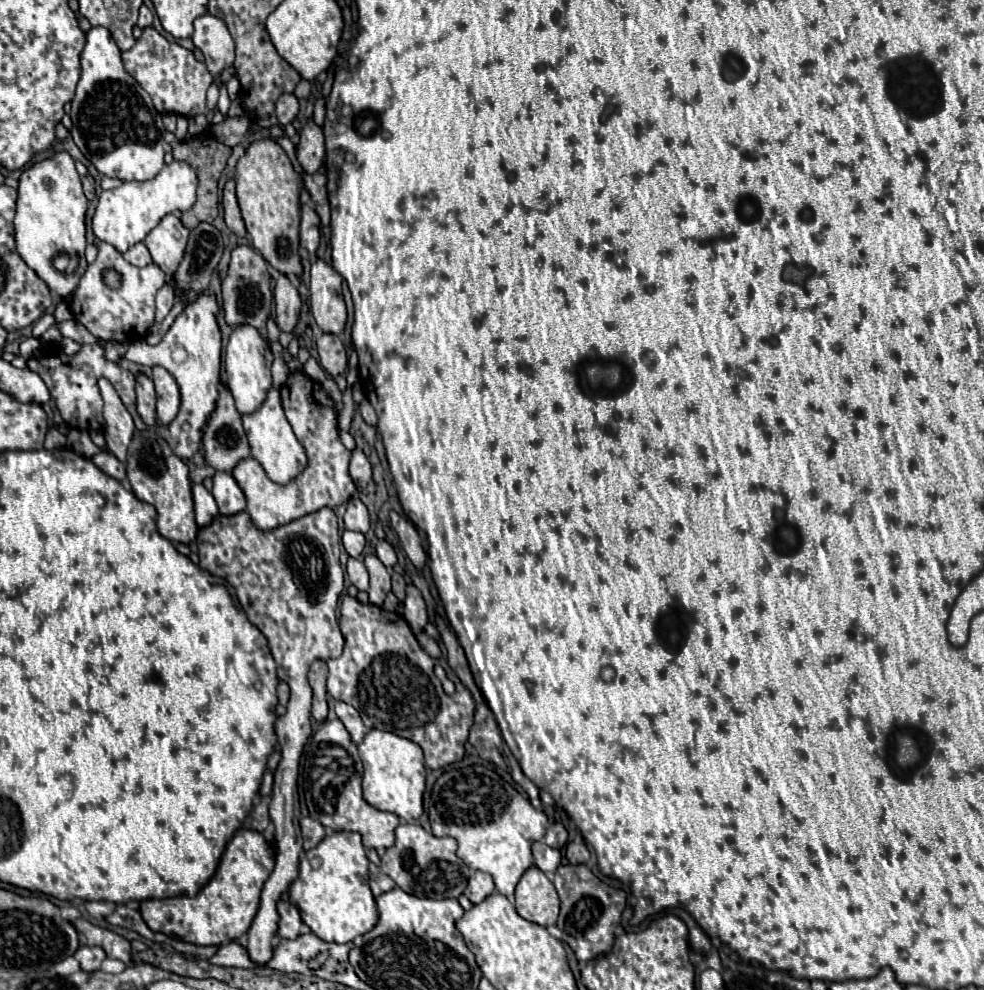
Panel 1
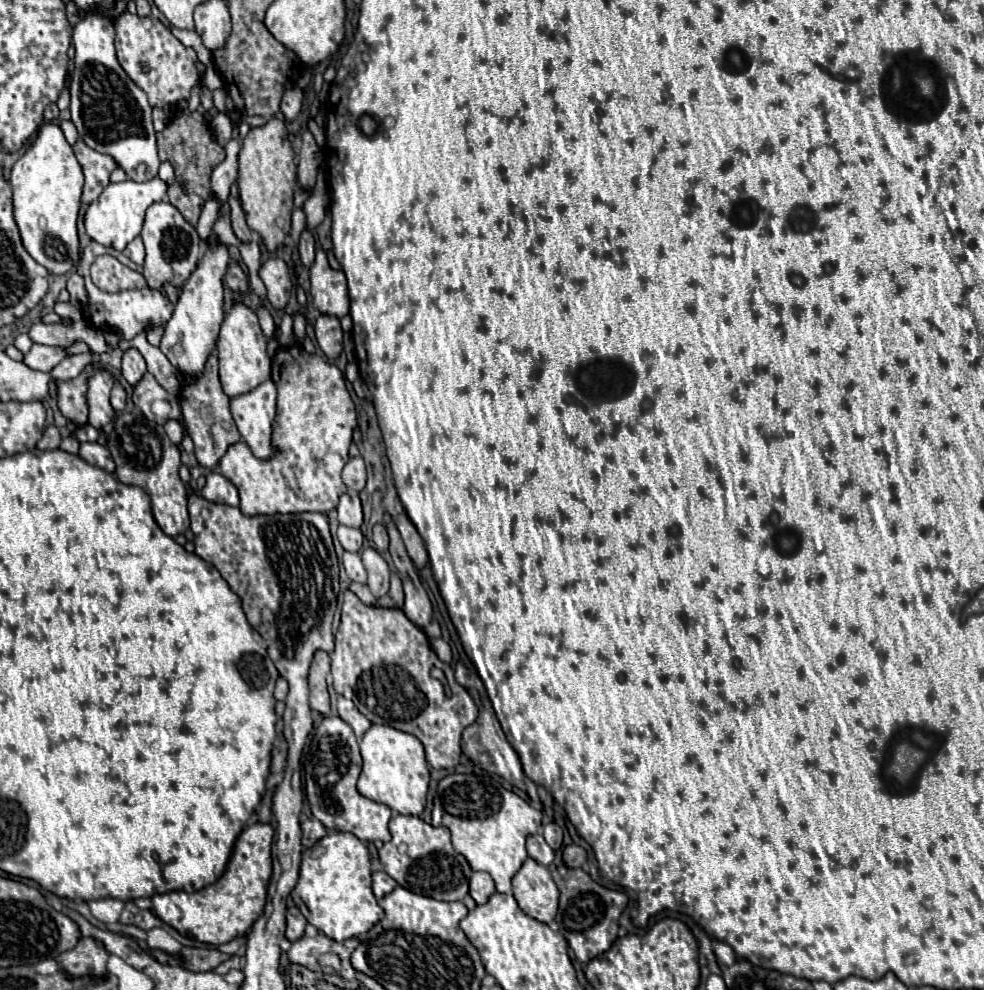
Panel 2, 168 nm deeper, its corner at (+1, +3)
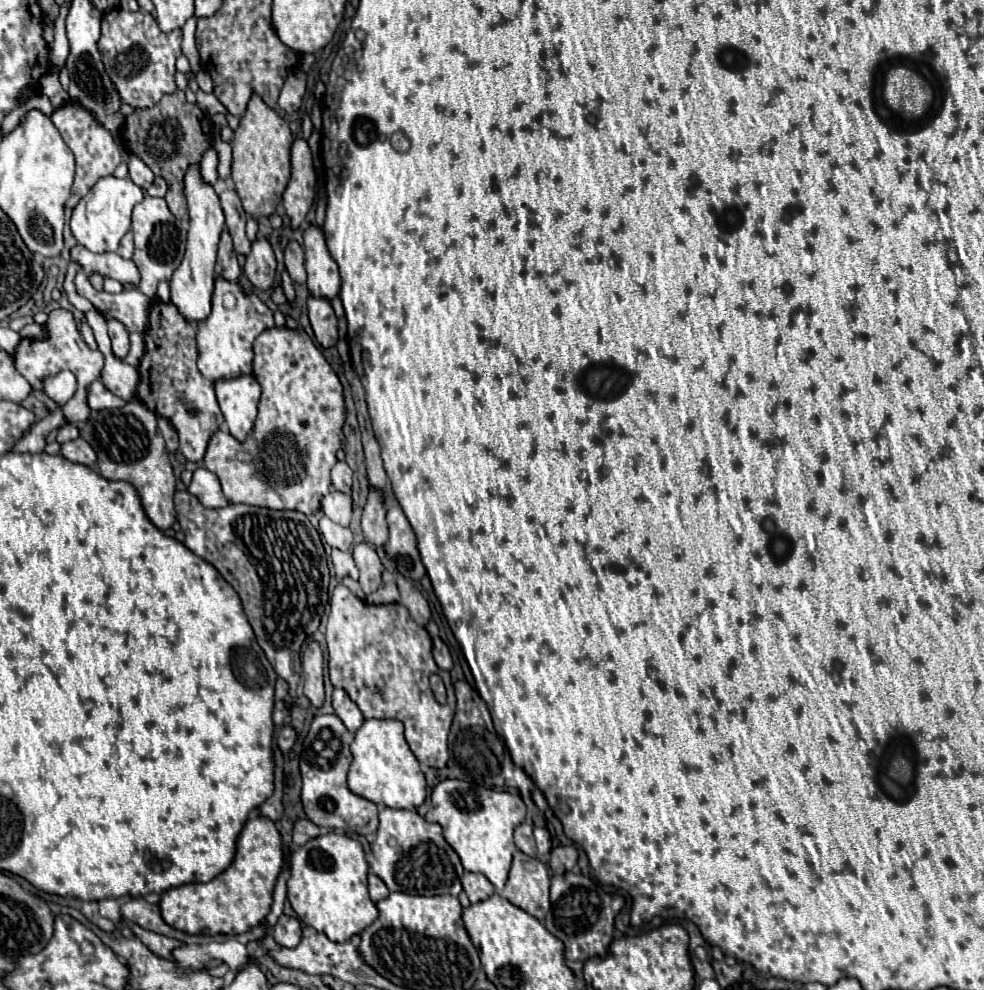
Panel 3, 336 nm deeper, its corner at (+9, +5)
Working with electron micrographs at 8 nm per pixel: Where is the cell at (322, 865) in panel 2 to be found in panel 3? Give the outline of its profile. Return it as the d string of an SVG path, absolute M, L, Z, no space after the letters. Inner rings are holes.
M336 832L312 838L294 850L290 872L288 900L298 920L326 934L332 942L346 942L378 918L378 908L368 896L368 864L358 840Z

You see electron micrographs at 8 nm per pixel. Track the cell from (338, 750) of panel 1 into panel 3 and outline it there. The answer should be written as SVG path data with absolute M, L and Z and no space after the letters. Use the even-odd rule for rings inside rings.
M314 716L310 732L304 740L304 750L300 756L302 772L302 804L306 816L322 828L348 828L356 834L372 834L378 830L378 808L374 802L350 792L346 784L346 774L352 762L350 754L352 734L346 730L338 716Z

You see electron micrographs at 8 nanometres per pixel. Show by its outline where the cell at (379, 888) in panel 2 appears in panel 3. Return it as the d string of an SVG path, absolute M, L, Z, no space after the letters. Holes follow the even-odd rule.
M374 872L368 874L368 890L370 890L370 898L372 898L374 902L378 902L378 900L382 900L382 898L388 896L386 884L384 884Z

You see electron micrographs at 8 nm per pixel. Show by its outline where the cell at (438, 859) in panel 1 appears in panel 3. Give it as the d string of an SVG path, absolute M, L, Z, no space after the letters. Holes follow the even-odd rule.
M384 808L380 812L380 826L372 844L372 854L376 856L372 862L372 872L378 874L392 892L420 896L458 896L462 892L460 878L464 874L464 868L458 854L444 840L440 824L426 822L422 816L418 816L416 810Z

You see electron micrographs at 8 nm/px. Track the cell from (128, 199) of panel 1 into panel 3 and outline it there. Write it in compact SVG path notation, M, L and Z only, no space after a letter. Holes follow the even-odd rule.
M106 176L96 182L96 186L90 190L88 196L80 200L80 204L74 208L70 218L70 228L78 244L86 246L90 252L114 252L122 240L122 236L130 230L130 214L132 208L142 202L144 188L136 186L130 178L114 178Z

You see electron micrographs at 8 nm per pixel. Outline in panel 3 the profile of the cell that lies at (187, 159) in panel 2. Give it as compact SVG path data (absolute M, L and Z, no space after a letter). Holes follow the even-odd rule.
M178 90L176 94L164 96L152 108L138 108L134 114L128 116L122 134L124 146L130 152L136 152L154 174L162 176L168 182L166 202L176 218L184 218L188 214L186 194L184 194L186 170L192 164L198 164L202 160L202 154L210 148L210 134L206 130L210 128L210 124L206 122L206 114L198 106L188 104L184 98L186 98L184 92ZM160 154L170 154L170 156L164 158Z

